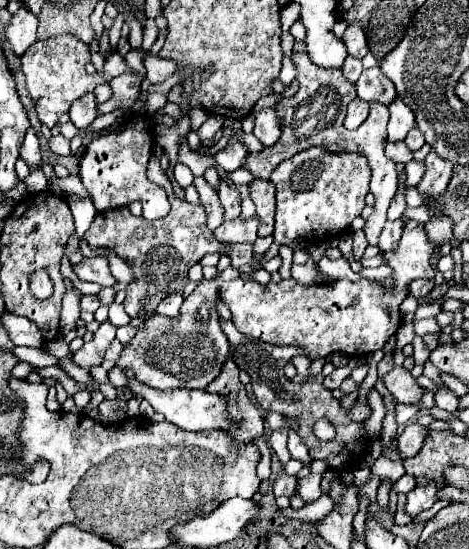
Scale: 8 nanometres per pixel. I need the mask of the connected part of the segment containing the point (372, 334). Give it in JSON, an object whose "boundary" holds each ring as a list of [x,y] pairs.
{"boundary":[[[407,221],[397,251],[385,253],[387,265],[395,271],[395,287],[387,287],[387,293],[383,293],[383,285],[375,281],[331,281],[303,287],[293,279],[279,283],[271,281],[271,289],[269,285],[255,281],[235,279],[221,283],[219,293],[233,313],[235,327],[247,337],[273,345],[301,345],[309,359],[327,357],[335,351],[349,357],[367,355],[383,349],[385,341],[399,329],[399,305],[409,293],[409,283],[419,277],[435,277],[435,271],[429,265],[433,251],[435,247],[423,233],[423,223]]]}

